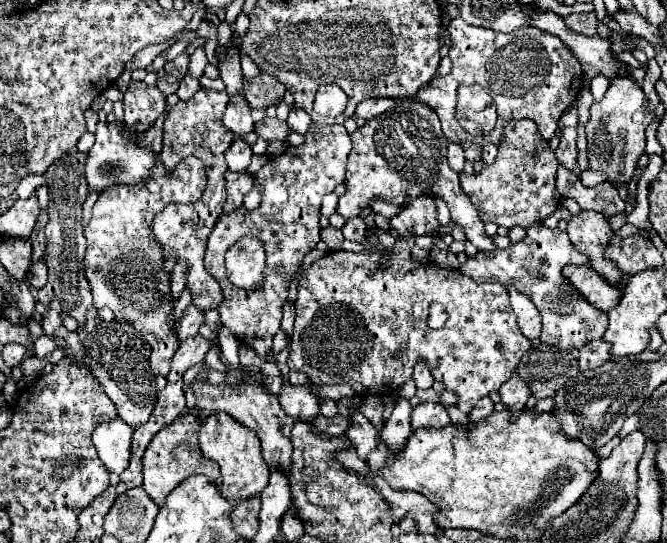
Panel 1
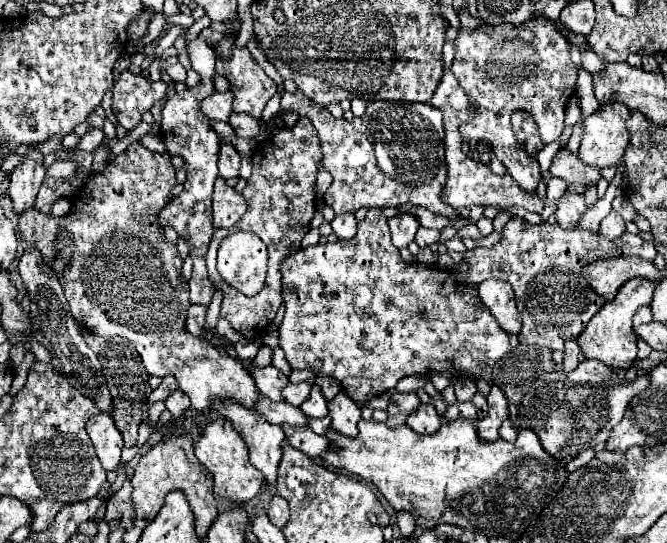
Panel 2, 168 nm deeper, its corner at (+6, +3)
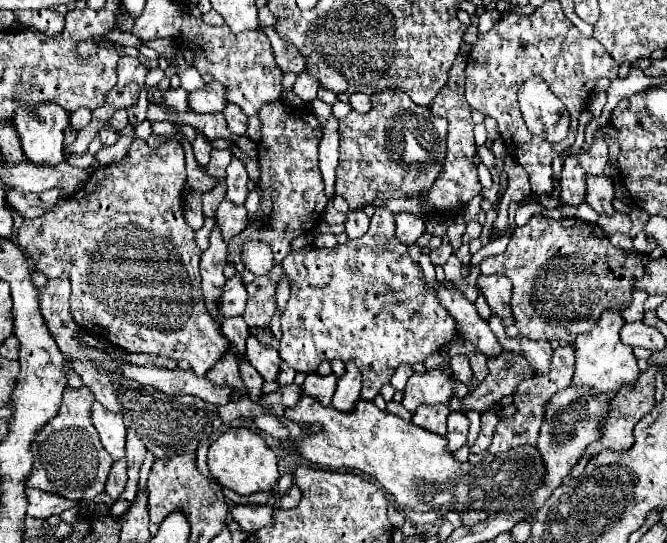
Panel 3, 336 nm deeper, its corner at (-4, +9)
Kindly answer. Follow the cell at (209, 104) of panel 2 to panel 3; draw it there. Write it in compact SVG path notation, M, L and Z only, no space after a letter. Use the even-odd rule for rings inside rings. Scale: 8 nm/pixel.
M210 81L202 89L188 93L188 107L194 113L216 113L224 109L226 103L226 89L218 81Z

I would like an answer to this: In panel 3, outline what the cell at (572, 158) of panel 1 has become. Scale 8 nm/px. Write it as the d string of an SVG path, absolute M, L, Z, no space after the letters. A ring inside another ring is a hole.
M604 173L602 175L588 175L586 177L586 203L598 213L610 217L614 213L612 207L614 199L614 185L612 179L608 179Z

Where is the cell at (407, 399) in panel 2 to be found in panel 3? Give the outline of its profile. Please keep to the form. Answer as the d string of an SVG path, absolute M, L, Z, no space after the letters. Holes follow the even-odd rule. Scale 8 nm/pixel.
M438 367L424 373L414 373L404 389L402 405L408 411L416 411L420 405L438 405L448 403L454 395L454 373L450 367Z

